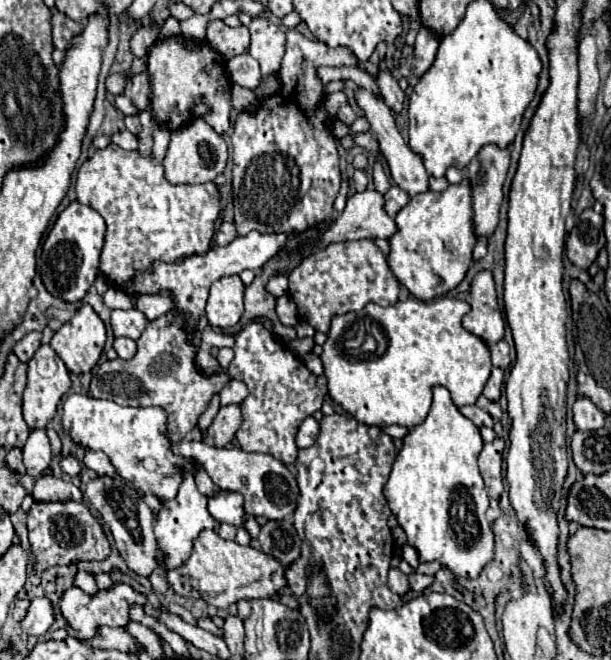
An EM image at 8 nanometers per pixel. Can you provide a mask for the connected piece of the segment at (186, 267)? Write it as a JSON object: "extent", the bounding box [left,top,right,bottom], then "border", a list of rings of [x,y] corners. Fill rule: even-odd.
{"extent":[125,230,287,320],"border":[[[257,230],[249,232],[247,236],[237,236],[229,246],[211,246],[205,254],[193,254],[185,258],[183,262],[175,264],[163,264],[155,262],[153,264],[153,274],[147,272],[137,272],[135,278],[125,284],[125,292],[131,298],[137,298],[141,294],[155,294],[159,290],[171,290],[173,300],[175,300],[175,310],[191,314],[195,320],[199,320],[205,312],[205,302],[209,296],[209,286],[219,280],[221,276],[231,276],[231,274],[241,274],[243,270],[261,270],[261,266],[273,258],[279,250],[283,250],[287,242],[287,234],[261,234]]]}

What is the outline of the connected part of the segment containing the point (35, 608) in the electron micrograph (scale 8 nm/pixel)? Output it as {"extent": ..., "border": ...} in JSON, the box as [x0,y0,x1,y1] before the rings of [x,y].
{"extent":[19,598,55,636],"border":[[[35,598],[31,600],[31,606],[27,608],[27,614],[25,618],[19,622],[21,630],[27,632],[27,634],[33,634],[33,636],[41,636],[43,632],[49,630],[49,626],[53,624],[55,620],[55,610],[49,602],[49,598]]]}

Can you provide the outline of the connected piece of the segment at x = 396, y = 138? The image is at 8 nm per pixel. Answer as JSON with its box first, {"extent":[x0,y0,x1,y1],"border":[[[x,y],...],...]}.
{"extent":[357,88,429,198],"border":[[[359,88],[357,90],[357,104],[361,106],[361,110],[365,112],[369,124],[371,124],[371,132],[375,134],[375,138],[379,140],[379,148],[381,148],[381,154],[385,156],[387,164],[389,164],[389,172],[391,172],[391,178],[395,180],[395,184],[405,190],[409,194],[409,198],[417,196],[417,194],[423,194],[429,190],[429,174],[421,162],[421,154],[413,152],[405,140],[401,138],[397,126],[395,126],[395,118],[389,110],[389,106],[385,106],[385,102],[377,96],[373,96],[371,92],[367,92],[365,88]]]}

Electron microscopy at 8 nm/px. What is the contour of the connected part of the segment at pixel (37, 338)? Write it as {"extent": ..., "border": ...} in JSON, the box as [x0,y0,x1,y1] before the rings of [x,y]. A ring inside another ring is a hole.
{"extent":[13,332,41,362],"border":[[[29,332],[15,344],[13,352],[21,362],[29,362],[39,346],[41,346],[41,332]]]}

